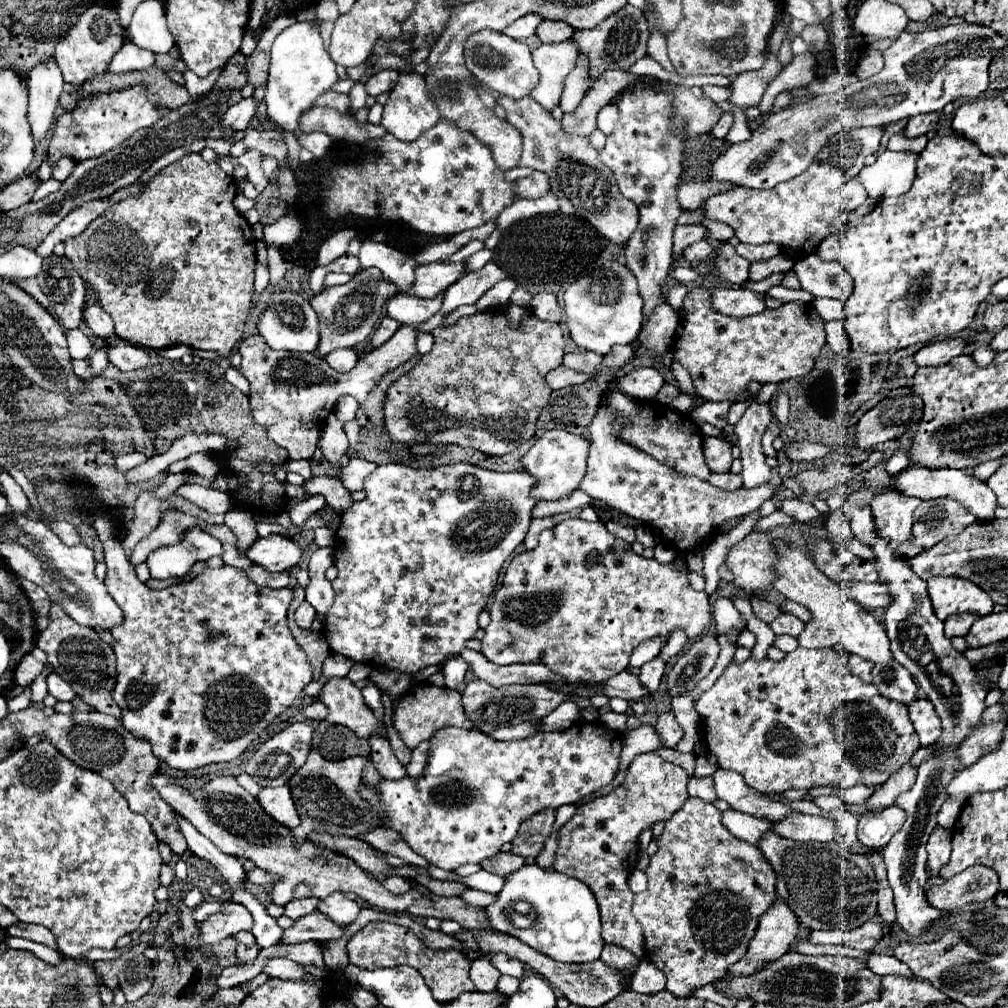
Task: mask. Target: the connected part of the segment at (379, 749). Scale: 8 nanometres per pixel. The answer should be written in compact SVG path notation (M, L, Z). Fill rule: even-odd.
M372 734L368 742L370 742L370 748L372 748L372 754L370 754L372 764L380 772L380 776L384 780L402 780L406 776L406 768L394 756L390 740L386 736Z

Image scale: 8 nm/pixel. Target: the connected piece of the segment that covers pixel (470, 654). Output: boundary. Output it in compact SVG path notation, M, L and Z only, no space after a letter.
M464 648L460 656L468 662L476 678L492 684L492 686L508 686L508 684L538 684L538 682L554 682L564 684L556 674L552 674L544 664L512 664L512 666L496 666L482 652Z

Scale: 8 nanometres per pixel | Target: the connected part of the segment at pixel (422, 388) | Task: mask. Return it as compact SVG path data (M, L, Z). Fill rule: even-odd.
M492 310L464 316L450 328L434 328L432 336L432 350L386 390L384 428L392 442L460 444L462 448L474 448L488 456L502 456L530 440L534 436L536 418L550 396L550 388L544 384L544 374L562 364L564 332L560 324L542 322L530 314L522 328L512 330L508 328L504 314Z

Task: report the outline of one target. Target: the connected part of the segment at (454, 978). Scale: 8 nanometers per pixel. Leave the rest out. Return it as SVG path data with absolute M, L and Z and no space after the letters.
M370 922L360 932L356 932L352 936L352 940L348 940L346 950L348 950L350 962L360 968L376 970L376 968L388 968L388 966L398 966L398 964L408 964L408 966L416 968L424 976L428 988L432 990L432 996L438 1002L448 1002L448 1000L458 998L462 992L476 990L476 986L472 984L472 980L468 976L470 960L460 950L436 952L436 950L428 948L420 938L416 938L404 926L396 926L390 922Z

